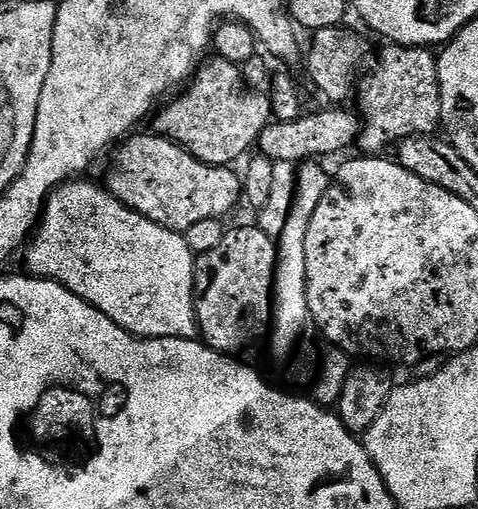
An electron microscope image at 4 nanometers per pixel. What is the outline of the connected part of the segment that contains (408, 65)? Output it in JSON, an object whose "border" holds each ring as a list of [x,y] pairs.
{"border":[[[422,46],[384,47],[375,67],[368,69],[357,83],[357,110],[362,119],[357,146],[367,156],[382,155],[386,146],[394,147],[414,134],[435,134],[443,121],[438,57]]]}

